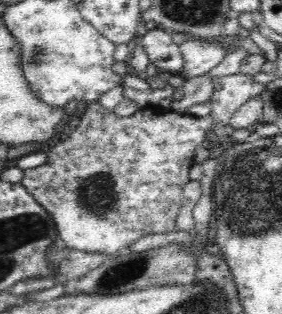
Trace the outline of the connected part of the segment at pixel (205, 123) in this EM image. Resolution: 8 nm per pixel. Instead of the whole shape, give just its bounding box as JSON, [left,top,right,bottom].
[20,72,265,257]

